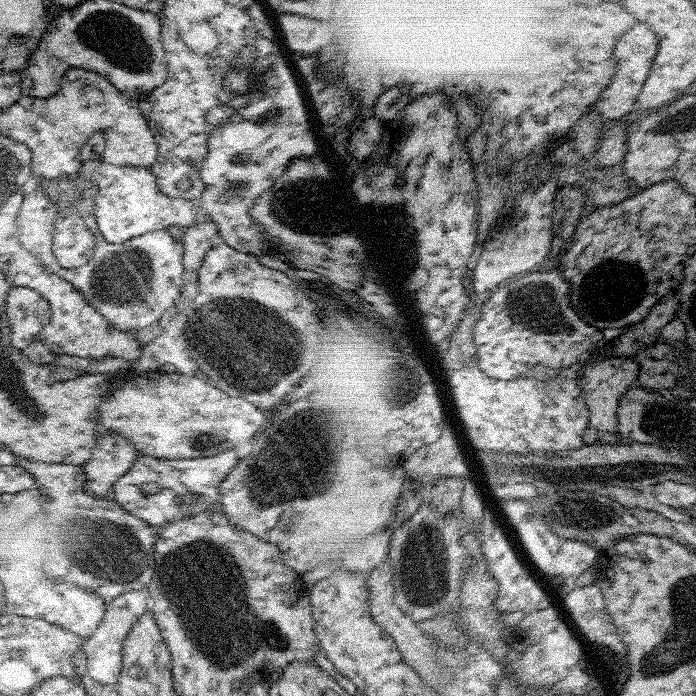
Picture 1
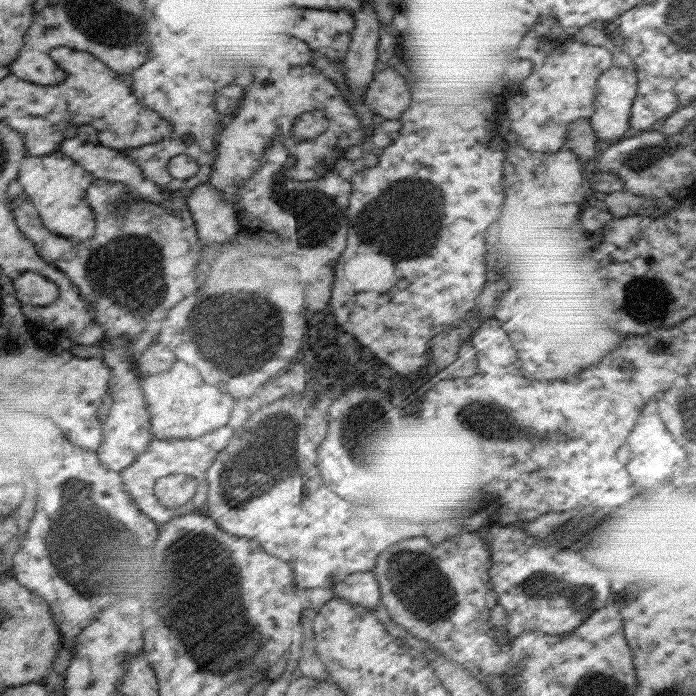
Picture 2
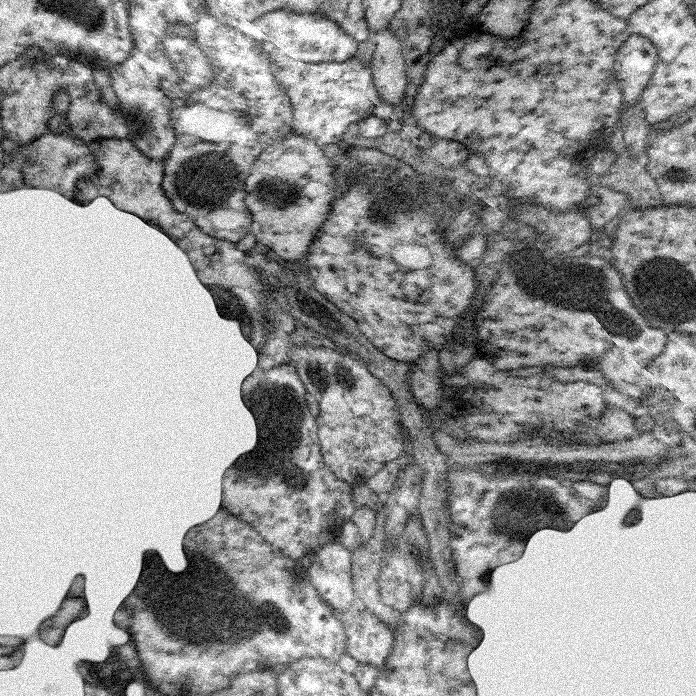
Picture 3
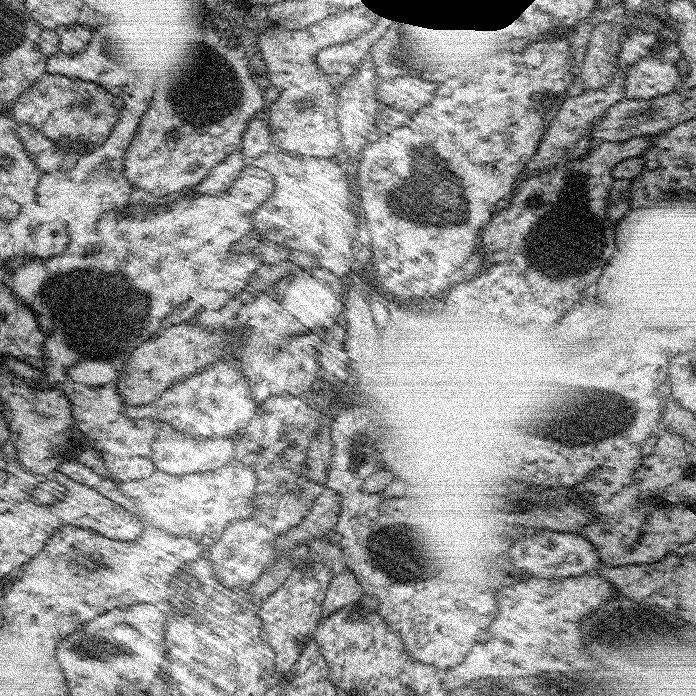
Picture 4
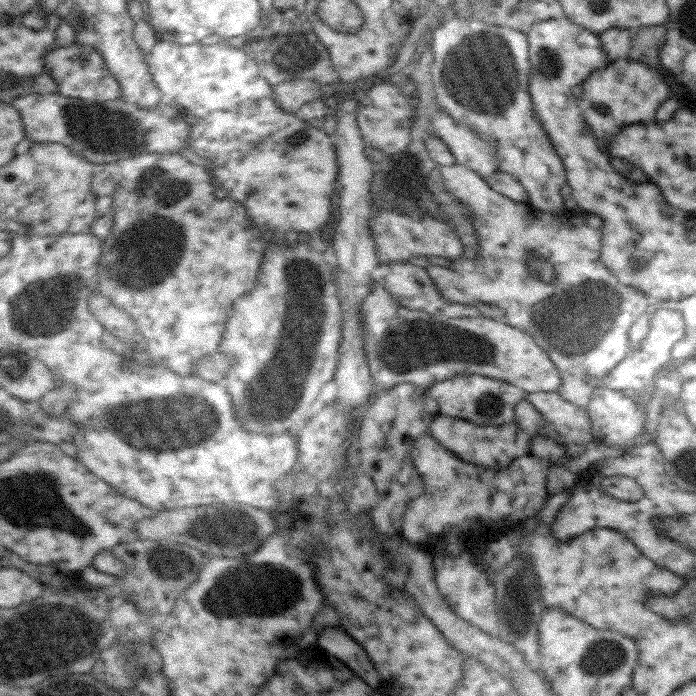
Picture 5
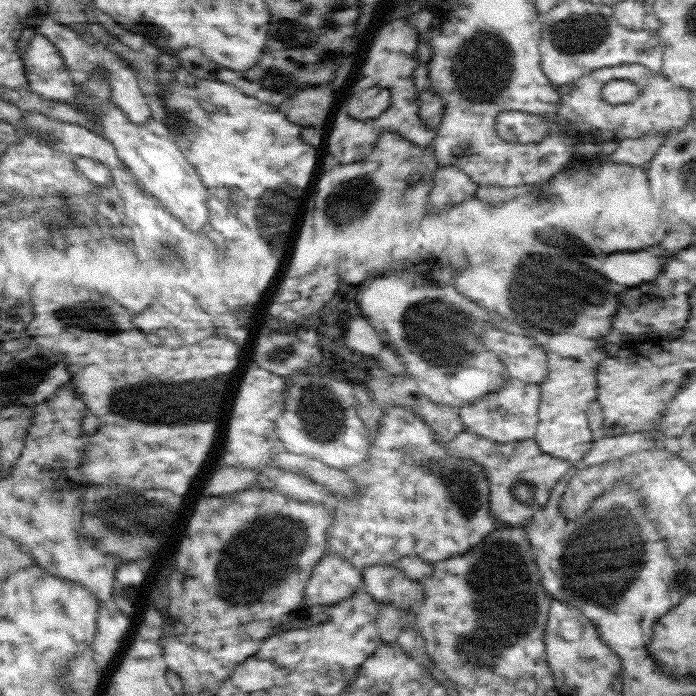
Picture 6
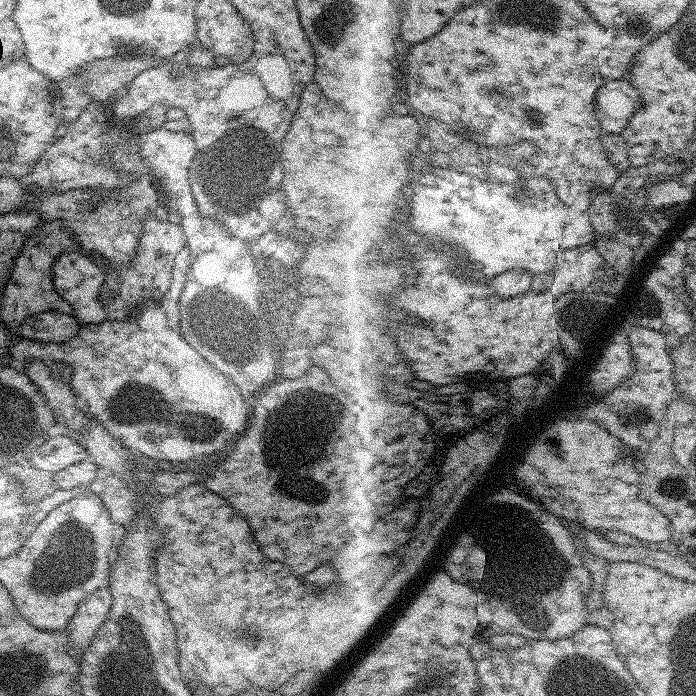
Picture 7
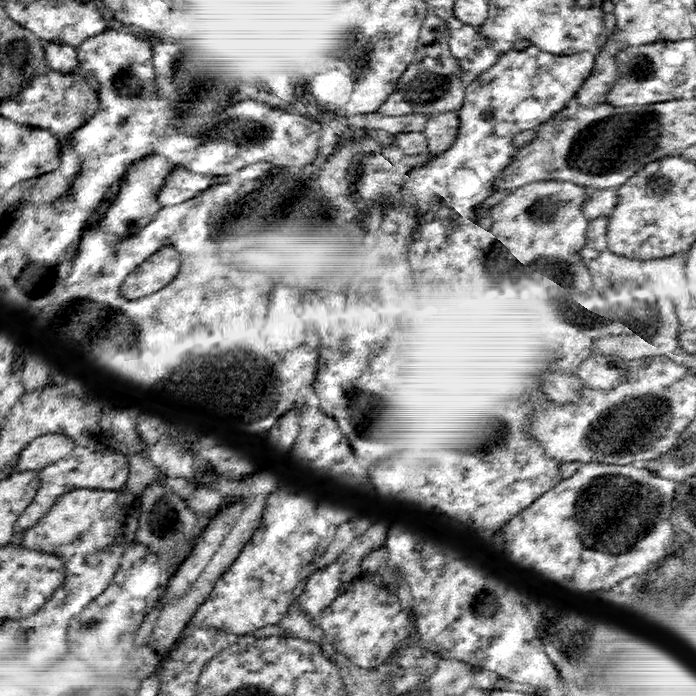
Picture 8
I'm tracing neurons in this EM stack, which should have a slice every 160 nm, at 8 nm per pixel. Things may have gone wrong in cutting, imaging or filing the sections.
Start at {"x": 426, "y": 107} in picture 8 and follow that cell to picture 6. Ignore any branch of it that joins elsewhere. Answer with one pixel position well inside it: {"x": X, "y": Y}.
{"x": 306, "y": 51}

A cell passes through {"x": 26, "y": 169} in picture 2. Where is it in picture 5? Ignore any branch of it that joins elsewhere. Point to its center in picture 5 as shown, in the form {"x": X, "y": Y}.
{"x": 647, "y": 245}

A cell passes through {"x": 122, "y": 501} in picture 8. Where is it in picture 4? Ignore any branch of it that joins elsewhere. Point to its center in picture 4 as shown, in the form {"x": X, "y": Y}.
{"x": 82, "y": 573}

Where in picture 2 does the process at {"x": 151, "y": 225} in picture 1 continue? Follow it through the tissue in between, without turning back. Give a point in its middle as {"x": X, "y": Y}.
{"x": 105, "y": 163}

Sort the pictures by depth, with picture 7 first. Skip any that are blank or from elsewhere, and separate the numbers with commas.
7, 3, 1, 2, 6, 4, 5, 8

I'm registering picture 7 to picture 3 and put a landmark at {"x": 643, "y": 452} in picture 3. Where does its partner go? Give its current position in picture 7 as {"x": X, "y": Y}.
{"x": 629, "y": 484}

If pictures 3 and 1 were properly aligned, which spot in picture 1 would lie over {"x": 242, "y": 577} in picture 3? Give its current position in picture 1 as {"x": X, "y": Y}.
{"x": 250, "y": 587}

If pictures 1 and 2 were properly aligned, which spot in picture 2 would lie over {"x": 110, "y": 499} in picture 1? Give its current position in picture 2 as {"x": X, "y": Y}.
{"x": 107, "y": 493}

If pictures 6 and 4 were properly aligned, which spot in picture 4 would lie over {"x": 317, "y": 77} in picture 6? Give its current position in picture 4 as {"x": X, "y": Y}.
{"x": 398, "y": 55}

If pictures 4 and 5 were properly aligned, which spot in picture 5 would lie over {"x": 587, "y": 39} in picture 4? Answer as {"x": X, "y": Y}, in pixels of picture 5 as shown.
{"x": 153, "y": 46}

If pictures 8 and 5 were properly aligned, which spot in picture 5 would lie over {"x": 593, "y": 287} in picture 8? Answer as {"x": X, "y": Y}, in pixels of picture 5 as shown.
{"x": 103, "y": 260}

